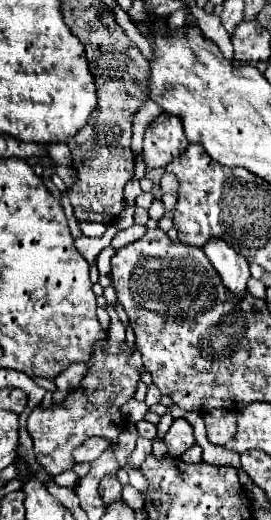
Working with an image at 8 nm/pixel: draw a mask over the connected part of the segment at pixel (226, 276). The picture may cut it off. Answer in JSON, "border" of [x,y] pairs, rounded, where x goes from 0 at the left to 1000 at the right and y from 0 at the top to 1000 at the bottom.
{"border":[[[775,460],[768,471],[745,475],[790,517],[812,525],[819,544],[863,563],[893,567],[908,563],[908,544],[923,537],[915,506],[893,490],[871,490],[841,467],[812,467],[812,460]]]}

